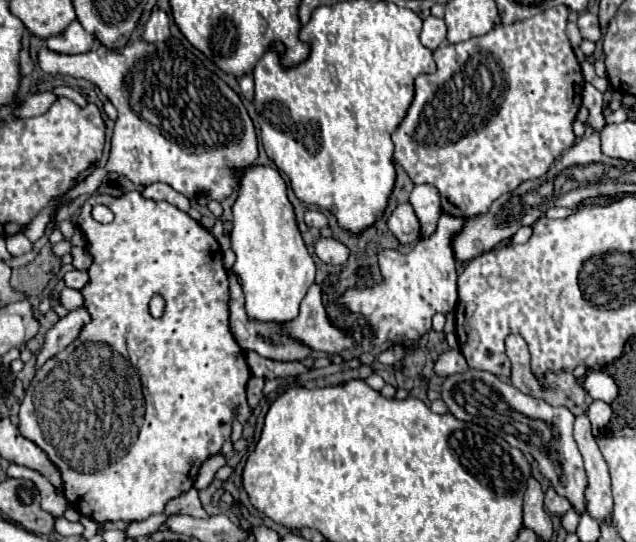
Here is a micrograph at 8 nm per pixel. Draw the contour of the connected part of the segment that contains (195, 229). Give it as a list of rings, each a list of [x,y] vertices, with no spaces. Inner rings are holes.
[[[132,190],[132,192],[128,192],[128,196],[120,196],[120,198],[114,198],[114,196],[90,196],[90,198],[84,202],[82,212],[80,212],[80,216],[78,216],[78,228],[80,228],[80,232],[82,232],[82,236],[84,236],[84,240],[86,240],[88,252],[92,254],[92,264],[90,264],[90,268],[88,268],[88,282],[86,282],[84,288],[80,288],[80,294],[84,296],[84,308],[90,312],[92,318],[90,318],[90,322],[86,322],[86,324],[82,326],[80,336],[78,336],[68,348],[64,348],[62,352],[58,352],[54,358],[50,358],[50,360],[36,372],[36,376],[34,376],[34,380],[30,382],[30,388],[26,390],[26,396],[24,396],[22,404],[20,404],[20,414],[18,414],[20,422],[18,422],[18,428],[20,428],[22,436],[26,436],[28,440],[36,442],[36,444],[48,454],[48,458],[52,460],[52,464],[62,472],[62,478],[64,478],[64,496],[66,496],[66,500],[70,502],[70,506],[72,506],[74,510],[78,510],[80,514],[90,516],[90,518],[94,518],[94,520],[98,520],[98,522],[108,522],[108,520],[146,520],[146,518],[152,516],[152,514],[160,514],[160,512],[164,510],[164,506],[166,506],[172,498],[180,496],[182,492],[188,492],[188,490],[194,486],[194,480],[196,480],[196,474],[198,474],[200,466],[202,466],[210,456],[220,454],[222,444],[224,444],[224,442],[230,438],[230,434],[232,434],[232,420],[234,420],[234,416],[232,416],[232,404],[234,404],[234,402],[240,404],[240,422],[246,424],[246,422],[250,420],[252,408],[250,408],[250,404],[248,404],[248,400],[246,400],[246,384],[248,384],[248,380],[252,378],[252,370],[248,368],[246,356],[244,356],[242,348],[236,344],[236,338],[232,336],[232,330],[228,328],[228,274],[226,274],[226,268],[224,268],[224,264],[222,264],[222,248],[220,248],[218,240],[216,240],[198,220],[190,218],[186,212],[182,212],[180,208],[176,208],[176,206],[172,206],[172,204],[168,204],[168,202],[146,200],[138,190]],[[94,204],[106,204],[106,206],[114,212],[114,222],[110,222],[110,224],[98,224],[98,222],[90,216],[90,210],[92,210]],[[154,294],[162,294],[164,300],[166,300],[166,312],[164,312],[160,318],[152,318],[150,312],[148,312],[148,302],[150,302],[150,298],[152,298]]]

